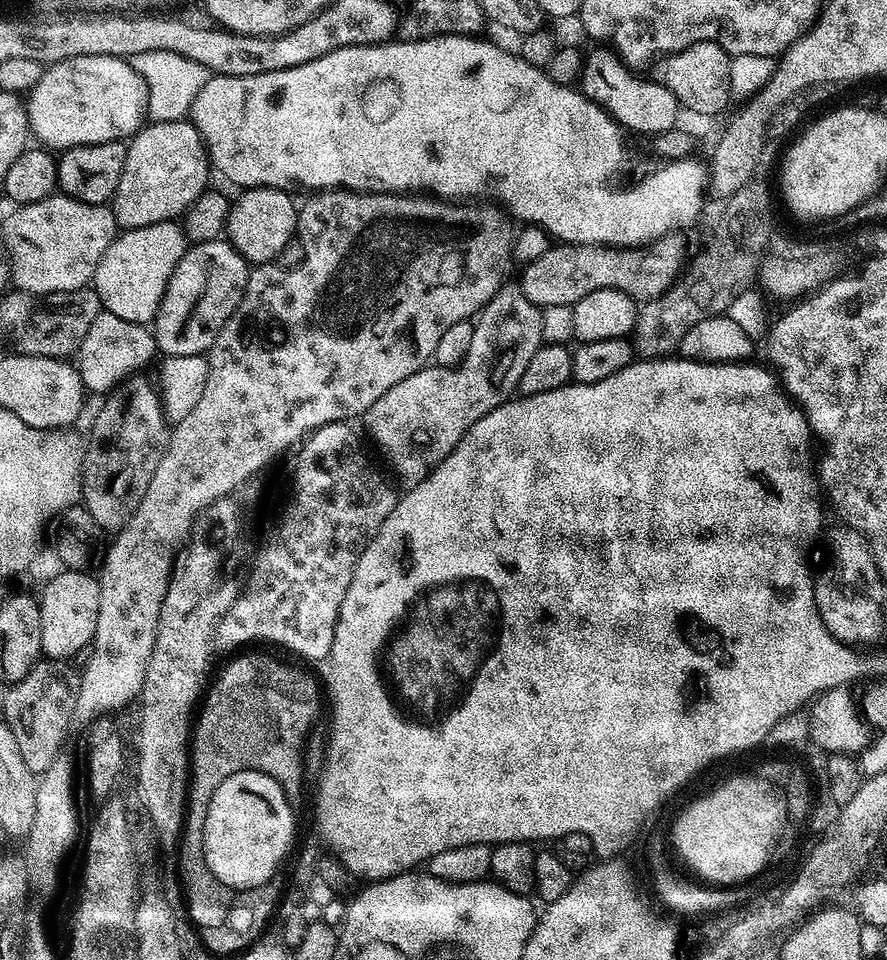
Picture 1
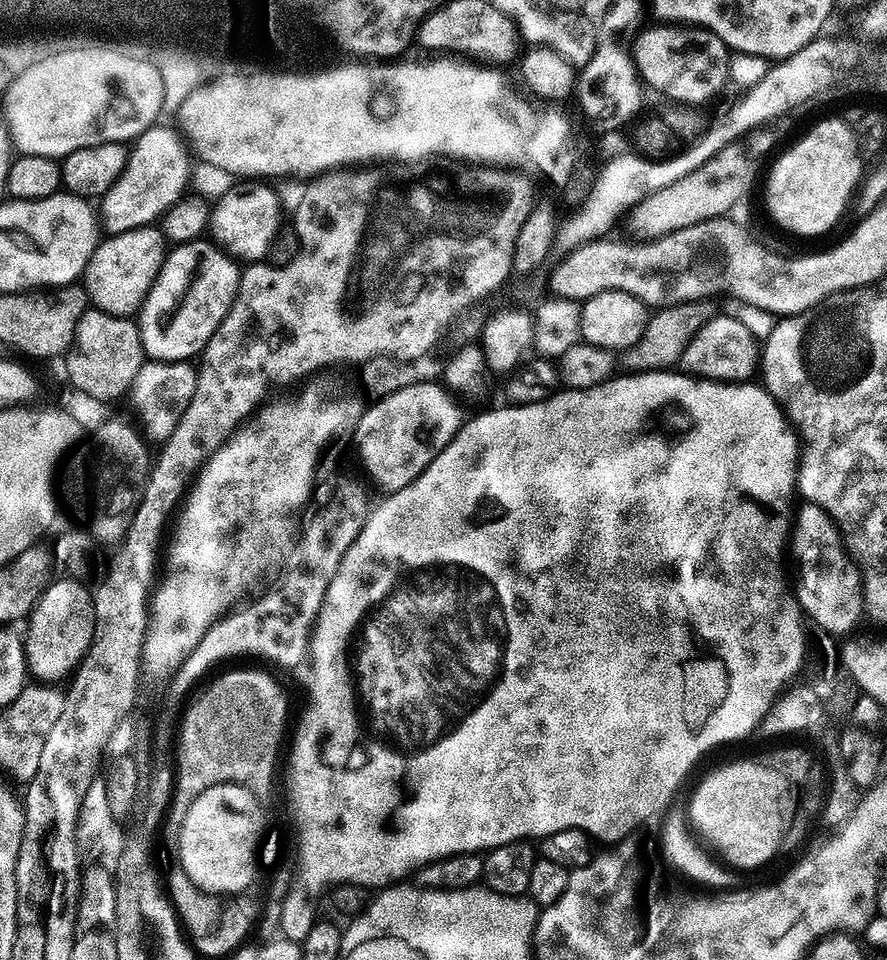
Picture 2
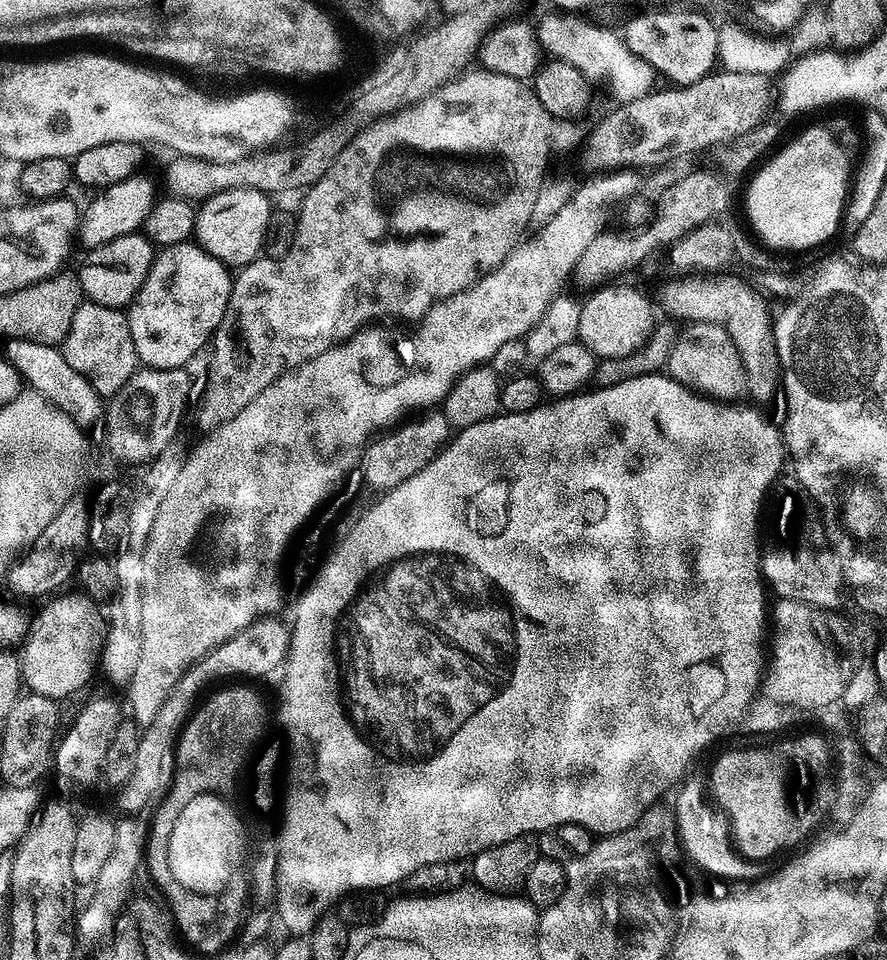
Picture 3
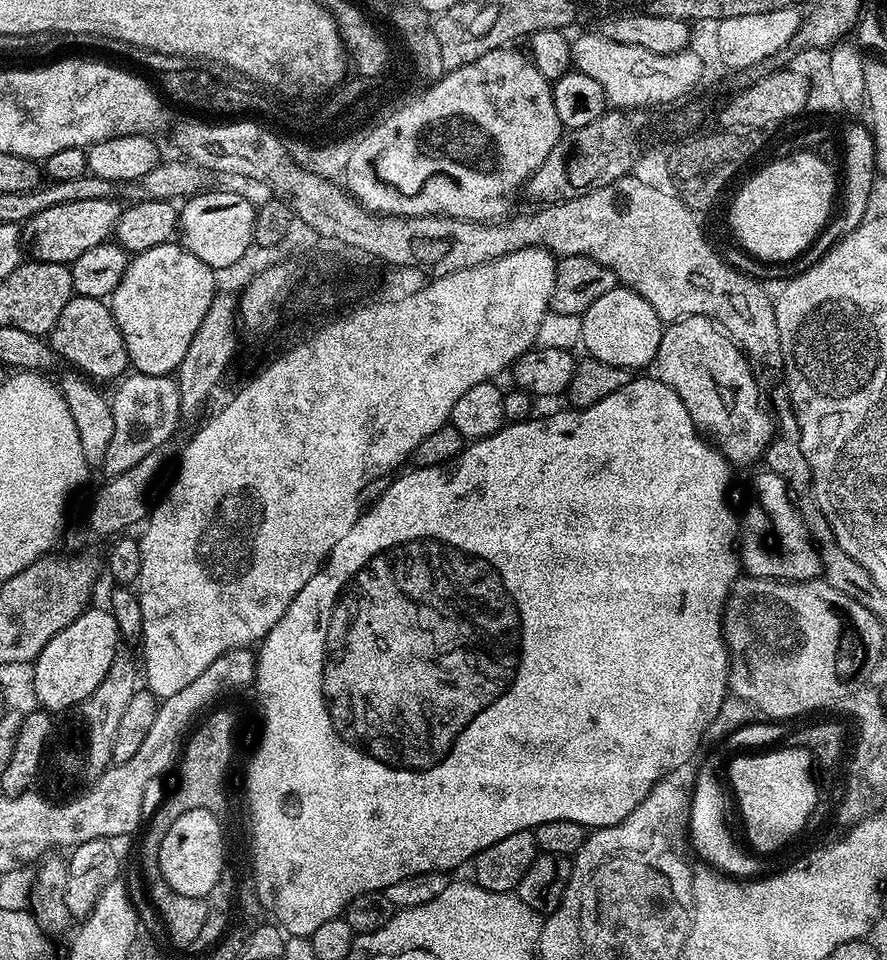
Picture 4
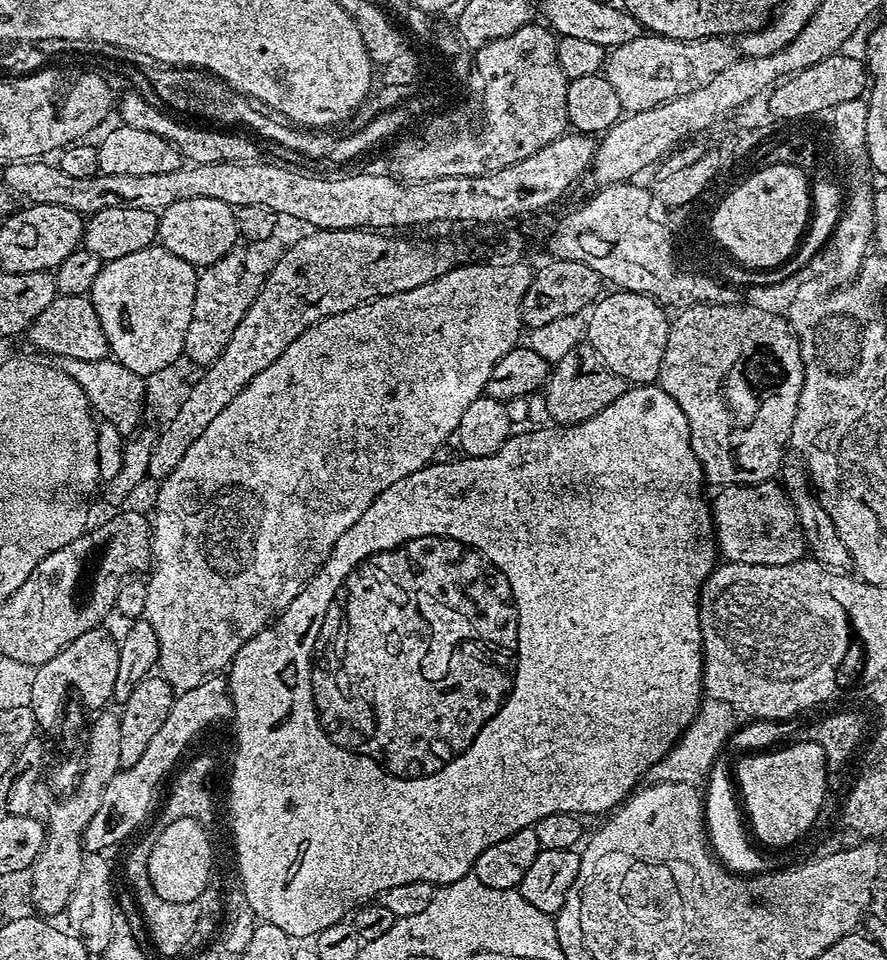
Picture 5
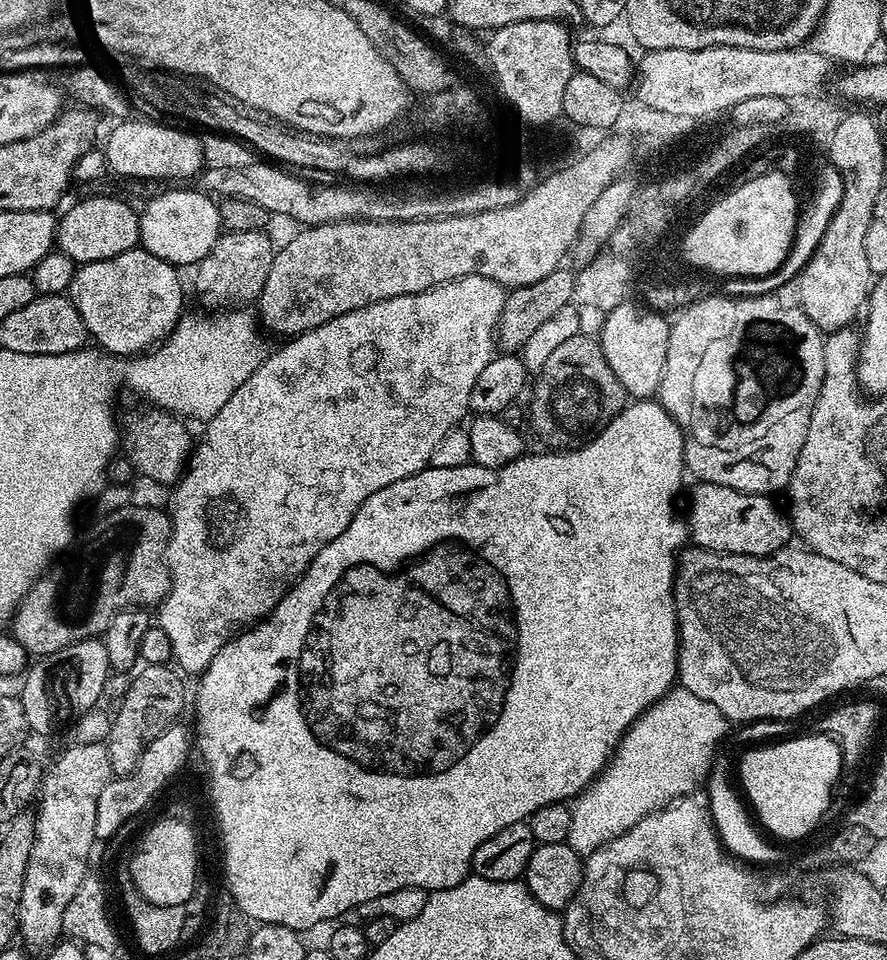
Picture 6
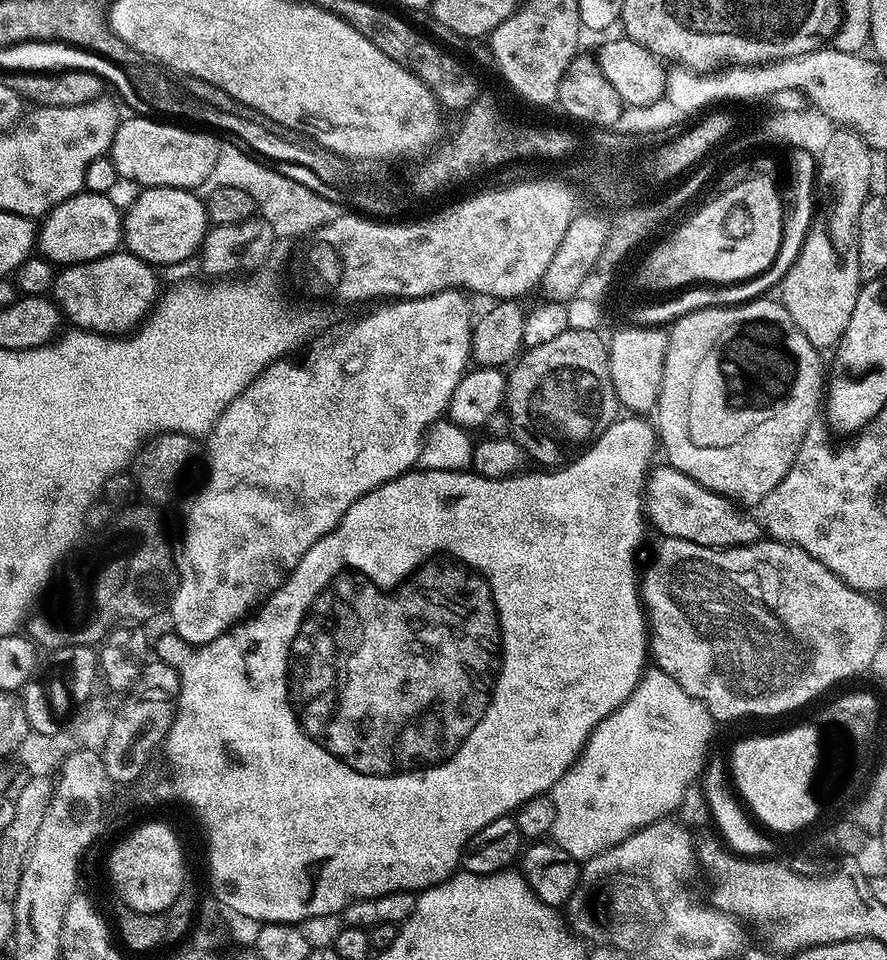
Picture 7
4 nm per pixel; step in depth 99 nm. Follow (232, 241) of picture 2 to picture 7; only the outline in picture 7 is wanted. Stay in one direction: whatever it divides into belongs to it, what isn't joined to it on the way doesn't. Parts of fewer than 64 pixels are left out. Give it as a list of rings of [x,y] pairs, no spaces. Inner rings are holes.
[[[145,188],[132,200],[124,217],[123,247],[147,264],[180,264],[197,255],[210,227],[205,201],[187,188]]]

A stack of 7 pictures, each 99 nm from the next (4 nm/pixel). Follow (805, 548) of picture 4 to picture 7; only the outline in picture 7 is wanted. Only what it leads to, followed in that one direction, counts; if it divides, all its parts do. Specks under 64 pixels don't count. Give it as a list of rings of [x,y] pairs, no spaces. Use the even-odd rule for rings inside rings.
[[[671,466],[664,468],[653,467],[649,471],[647,481],[644,485],[644,506],[646,509],[647,519],[654,527],[660,531],[661,537],[673,536],[689,540],[702,546],[711,548],[741,548],[744,544],[754,544],[762,536],[762,524],[755,515],[743,512],[743,507],[737,506],[726,496],[719,496],[717,492],[710,491],[706,486],[694,482],[686,474],[682,474],[678,469]]]

